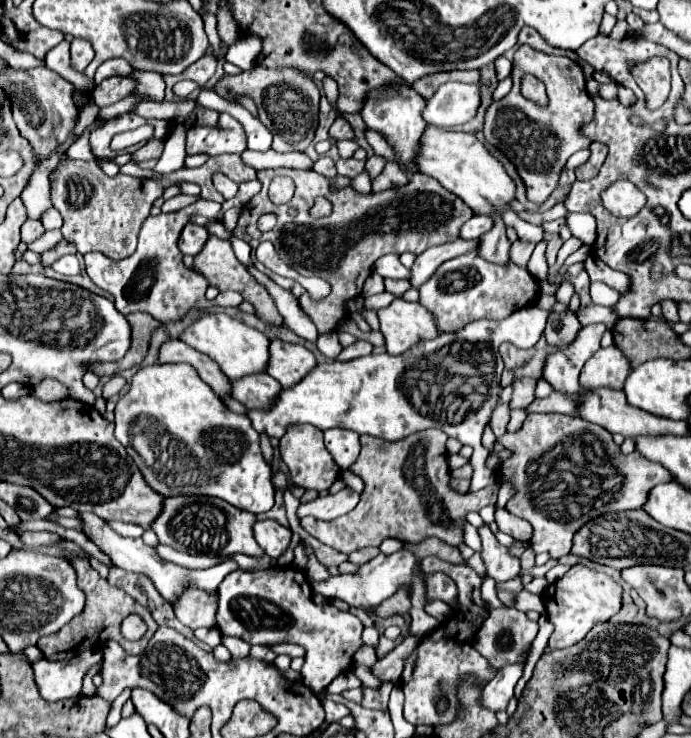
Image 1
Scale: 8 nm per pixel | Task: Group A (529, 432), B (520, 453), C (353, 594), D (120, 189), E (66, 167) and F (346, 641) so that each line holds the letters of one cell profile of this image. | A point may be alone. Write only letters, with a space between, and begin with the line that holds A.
A B
C
D E
F

